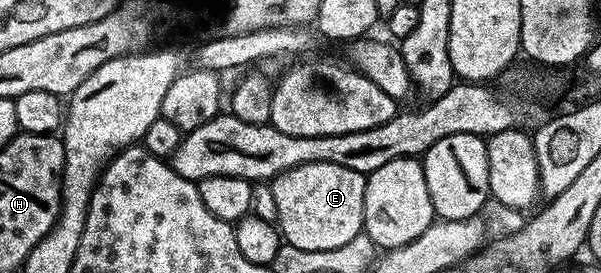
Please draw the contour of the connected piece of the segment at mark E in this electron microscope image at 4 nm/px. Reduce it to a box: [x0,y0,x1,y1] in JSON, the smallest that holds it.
[271,163,366,251]

